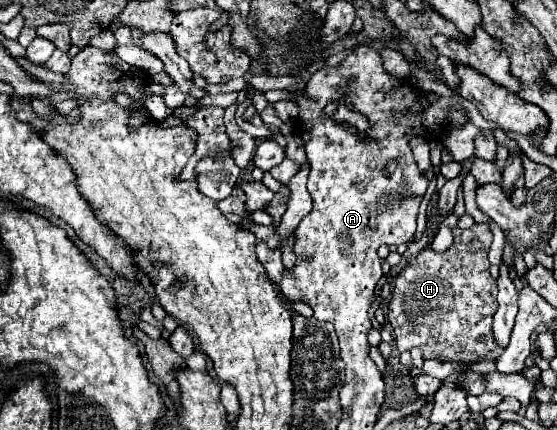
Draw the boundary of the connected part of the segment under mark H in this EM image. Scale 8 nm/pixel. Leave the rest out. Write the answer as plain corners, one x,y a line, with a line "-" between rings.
473,225
471,229
453,229
453,245
437,253
431,247
425,247
415,263
407,263
395,277
393,293
387,303
387,321
393,329
395,347
399,353
405,353
413,347
419,347
423,359
441,359
441,361
491,361
501,355
501,347
493,343
493,315
497,311
497,281
489,275
489,247
493,233
489,225

